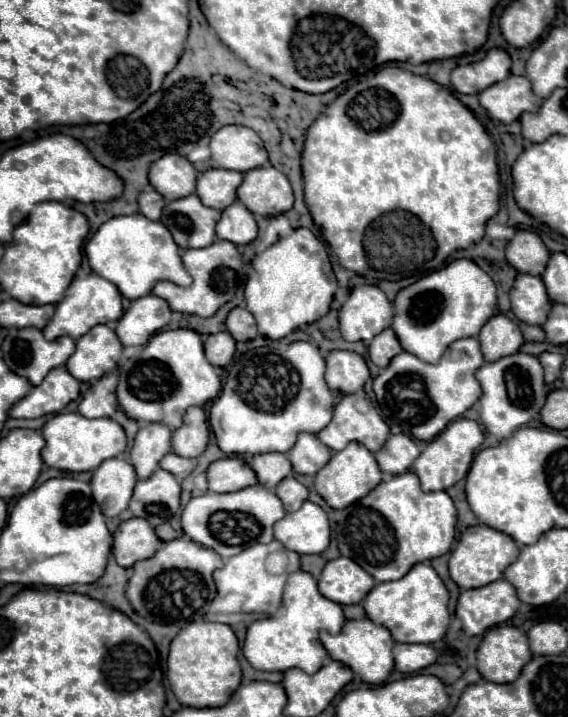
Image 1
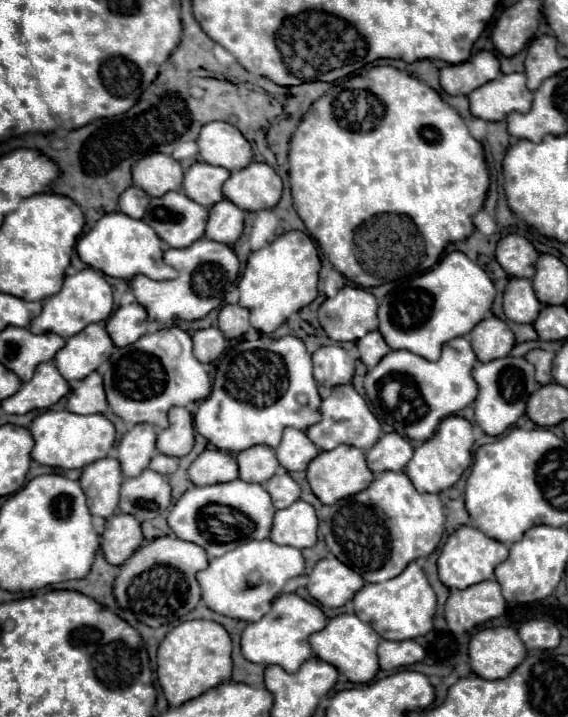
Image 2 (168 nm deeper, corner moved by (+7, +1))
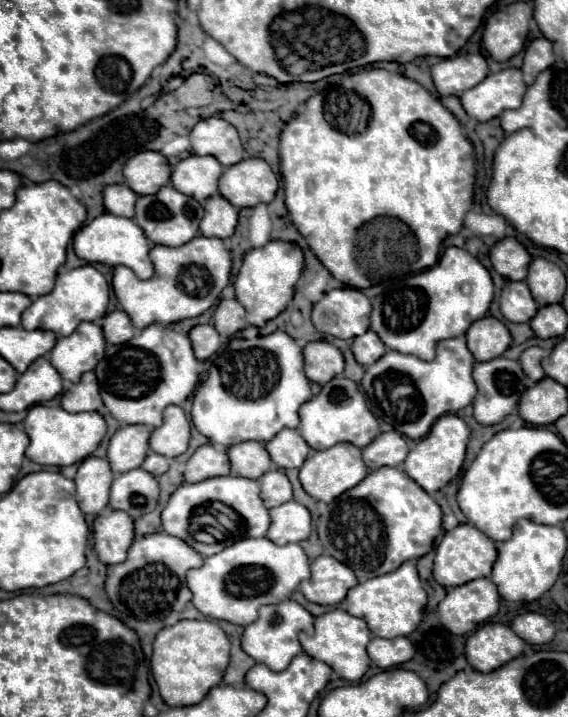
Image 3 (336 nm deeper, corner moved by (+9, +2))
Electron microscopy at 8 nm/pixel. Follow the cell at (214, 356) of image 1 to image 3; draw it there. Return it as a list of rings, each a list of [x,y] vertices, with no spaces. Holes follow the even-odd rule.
[[[203,324],[203,326],[195,326],[189,332],[189,340],[193,344],[193,352],[197,360],[207,360],[209,356],[213,356],[219,346],[221,346],[221,336],[217,334],[217,330],[211,324]]]

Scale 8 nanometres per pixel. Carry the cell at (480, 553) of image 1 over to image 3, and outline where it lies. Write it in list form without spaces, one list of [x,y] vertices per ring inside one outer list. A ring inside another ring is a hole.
[[[459,524],[453,530],[445,532],[443,540],[437,546],[435,554],[435,564],[433,564],[433,578],[441,586],[461,586],[477,578],[489,578],[493,562],[497,558],[497,548],[495,542],[489,540],[481,530],[477,530],[471,524]]]

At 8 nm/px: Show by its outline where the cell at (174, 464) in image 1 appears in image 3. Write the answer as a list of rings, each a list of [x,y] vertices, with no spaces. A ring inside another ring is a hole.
[[[149,452],[145,462],[141,464],[141,468],[147,470],[149,474],[153,474],[153,476],[161,476],[161,474],[165,474],[169,470],[169,462],[171,462],[169,458],[165,458],[165,456],[157,454],[157,452]]]

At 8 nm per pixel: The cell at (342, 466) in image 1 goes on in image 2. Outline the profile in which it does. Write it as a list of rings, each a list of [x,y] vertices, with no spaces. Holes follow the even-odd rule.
[[[339,445],[331,451],[321,451],[319,457],[311,461],[307,469],[307,481],[311,485],[311,491],[321,499],[321,503],[333,505],[345,497],[367,489],[367,485],[373,481],[373,473],[369,471],[365,463],[365,453],[361,449],[355,449],[351,445]]]

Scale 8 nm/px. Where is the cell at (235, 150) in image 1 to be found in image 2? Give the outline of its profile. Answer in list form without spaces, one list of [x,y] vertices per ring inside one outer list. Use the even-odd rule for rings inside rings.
[[[207,123],[197,139],[199,153],[205,163],[221,165],[229,171],[243,169],[253,161],[253,151],[243,133],[229,123]]]

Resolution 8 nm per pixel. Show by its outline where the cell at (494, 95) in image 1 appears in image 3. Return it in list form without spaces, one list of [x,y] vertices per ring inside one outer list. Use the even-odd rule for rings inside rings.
[[[507,68],[497,74],[489,74],[481,84],[465,90],[461,94],[461,104],[471,118],[487,122],[507,108],[519,108],[525,88],[521,70]]]

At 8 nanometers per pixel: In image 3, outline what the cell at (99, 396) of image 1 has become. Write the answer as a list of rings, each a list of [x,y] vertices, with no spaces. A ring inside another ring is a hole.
[[[85,372],[77,384],[71,384],[63,396],[61,396],[61,406],[67,412],[101,412],[103,410],[103,400],[99,394],[97,378],[93,372]]]

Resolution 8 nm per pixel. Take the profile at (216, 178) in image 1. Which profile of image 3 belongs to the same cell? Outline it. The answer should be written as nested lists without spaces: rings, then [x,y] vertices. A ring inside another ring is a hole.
[[[191,154],[173,168],[171,184],[179,192],[193,196],[197,202],[203,202],[213,196],[213,192],[217,192],[221,174],[223,166],[213,156]]]

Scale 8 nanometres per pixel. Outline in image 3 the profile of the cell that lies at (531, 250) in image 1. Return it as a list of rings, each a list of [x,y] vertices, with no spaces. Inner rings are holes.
[[[503,238],[489,252],[493,268],[507,280],[525,280],[531,262],[529,252],[515,240]]]

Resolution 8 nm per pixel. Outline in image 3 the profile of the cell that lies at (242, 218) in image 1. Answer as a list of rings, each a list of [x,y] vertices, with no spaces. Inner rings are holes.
[[[213,194],[203,204],[205,216],[199,224],[203,236],[231,238],[237,226],[237,208],[233,208],[221,194]]]

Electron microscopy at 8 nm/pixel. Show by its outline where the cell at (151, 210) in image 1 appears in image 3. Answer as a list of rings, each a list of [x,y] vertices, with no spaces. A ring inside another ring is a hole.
[[[111,184],[103,190],[103,206],[115,216],[133,218],[137,194],[127,184]]]

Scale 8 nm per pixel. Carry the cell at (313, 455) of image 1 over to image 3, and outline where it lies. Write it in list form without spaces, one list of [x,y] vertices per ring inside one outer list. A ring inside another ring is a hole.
[[[297,428],[281,430],[271,442],[265,444],[265,448],[279,468],[299,468],[309,454],[309,444]]]

